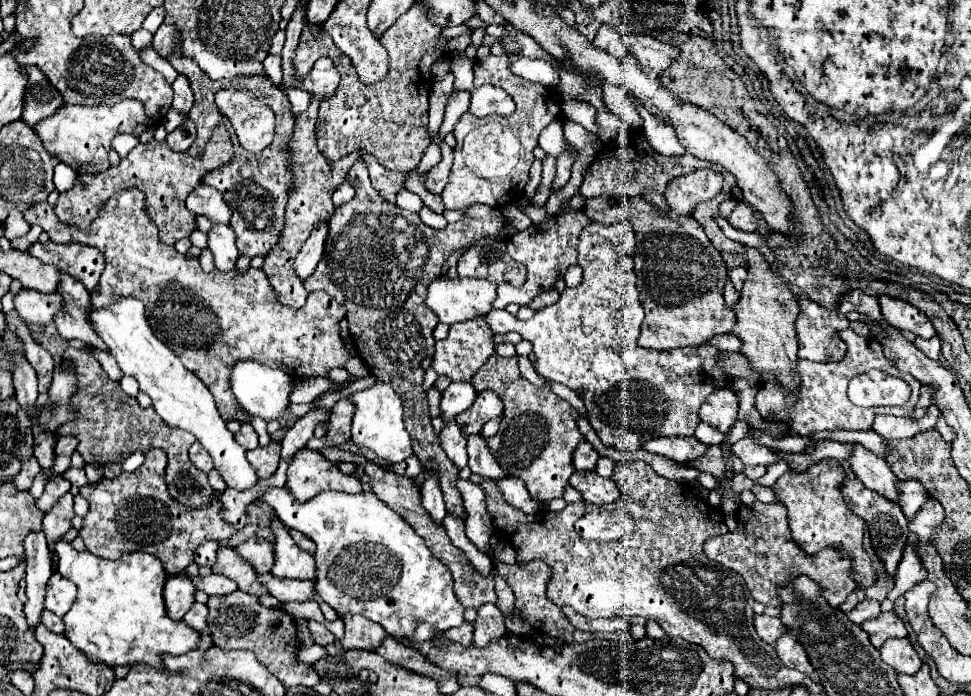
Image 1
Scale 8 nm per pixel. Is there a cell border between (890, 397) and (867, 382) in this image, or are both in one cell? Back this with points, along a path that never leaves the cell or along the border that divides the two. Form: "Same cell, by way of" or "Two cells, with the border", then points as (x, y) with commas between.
Same cell, by way of (883, 402)

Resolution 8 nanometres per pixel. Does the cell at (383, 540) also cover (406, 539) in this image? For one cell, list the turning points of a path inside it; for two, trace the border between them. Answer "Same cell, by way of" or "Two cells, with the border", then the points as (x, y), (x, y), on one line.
Same cell, by way of (395, 540)

